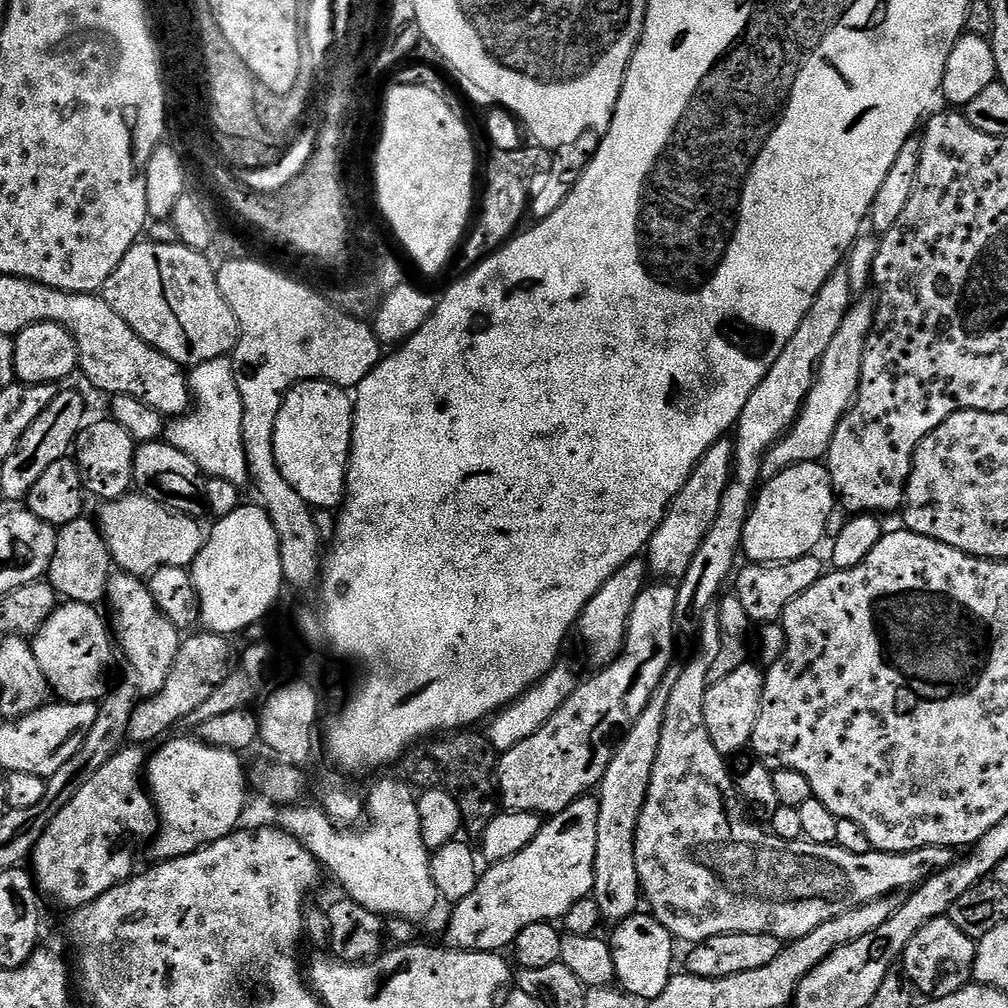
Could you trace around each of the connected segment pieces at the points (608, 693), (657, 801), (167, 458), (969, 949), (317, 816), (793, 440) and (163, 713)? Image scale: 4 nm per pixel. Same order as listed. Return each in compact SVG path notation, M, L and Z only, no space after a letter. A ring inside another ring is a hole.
M652 582L645 586L642 594L638 594L634 601L634 610L630 610L628 633L619 656L592 674L596 676L590 677L585 684L584 681L577 683L570 698L566 698L563 706L534 735L518 742L518 746L497 759L494 784L498 789L499 803L507 811L555 814L566 810L566 806L591 793L599 785L606 774L606 766L612 757L618 733L631 728L642 710L646 710L650 698L661 687L660 682L672 664L672 655L676 652L675 636L678 636L676 590L677 585L672 582Z
M704 652L701 656L696 656L688 664L688 669L673 682L672 688L667 689L668 701L664 711L664 721L662 722L662 742L658 742L658 758L654 758L654 774L650 774L650 790L646 794L646 802L640 811L638 824L636 826L636 841L634 842L634 862L638 868L640 879L640 891L643 903L648 904L647 911L677 941L685 940L688 946L701 944L704 940L709 940L722 934L770 934L778 938L781 942L791 942L810 934L810 930L818 930L822 922L830 922L830 918L838 918L838 914L846 914L846 910L854 910L868 902L881 900L883 896L903 893L921 884L923 880L928 880L936 873L946 870L954 863L954 852L951 848L923 848L913 852L903 852L894 854L893 852L871 851L866 854L850 854L846 850L836 847L835 844L809 844L807 840L780 840L774 835L765 835L759 832L752 824L744 821L744 816L740 813L741 805L738 803L738 792L734 787L734 776L728 773L726 757L718 750L714 750L714 742L710 742L710 730L706 730L706 720L704 718L704 695L710 683L708 670L714 659L713 653Z
M153 442L139 445L134 454L132 482L139 495L158 502L166 510L193 518L205 515L208 507L204 493L205 477L200 467L173 444Z
M947 918L931 920L906 946L902 957L902 972L911 987L924 998L946 998L962 990L972 980L972 963L976 957L977 941L962 934L958 926Z
M403 779L400 780L380 780L372 789L369 790L368 796L366 795L366 821L368 820L368 825L366 825L361 832L352 832L356 830L341 830L324 815L323 811L316 809L315 812L312 808L296 809L296 806L284 806L279 809L280 821L278 821L278 827L281 832L293 836L294 839L296 839L297 842L300 843L300 845L304 847L304 849L308 851L315 860L317 860L317 862L319 862L321 869L323 869L327 875L329 872L329 874L332 875L342 887L344 887L343 895L347 897L347 899L352 900L355 904L362 906L366 910L376 913L376 915L381 918L389 918L388 916L401 916L404 920L424 920L432 911L435 910L436 904L438 905L434 878L430 874L432 858L428 847L422 842L422 828L420 826L420 819L418 818L418 806L416 805L418 799L417 793L415 791L412 793L411 790L403 784L405 781Z
M871 299L860 300L857 304L855 301L849 307L846 318L842 318L842 326L838 326L838 334L834 334L830 346L826 346L826 354L822 354L820 364L816 367L816 376L812 379L798 418L793 422L791 430L764 455L762 472L763 475L765 472L765 477L776 476L795 464L814 464L827 457L834 430L856 398L862 372L864 343L872 329L873 311Z
M207 630L185 635L181 639L178 658L170 670L170 678L166 678L166 686L162 686L158 694L141 699L128 718L126 736L133 745L148 746L151 740L159 741L167 737L171 733L168 731L179 720L187 721L188 716L194 714L194 710L198 710L198 706L202 706L210 694L214 694L214 690L227 678L233 663L232 648L228 643L229 637Z

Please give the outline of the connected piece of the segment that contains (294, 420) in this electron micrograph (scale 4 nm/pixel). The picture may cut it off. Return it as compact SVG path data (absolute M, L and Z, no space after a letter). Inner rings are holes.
M305 380L284 396L274 426L274 454L282 478L313 509L339 509L348 486L348 458L352 455L353 397L337 384Z

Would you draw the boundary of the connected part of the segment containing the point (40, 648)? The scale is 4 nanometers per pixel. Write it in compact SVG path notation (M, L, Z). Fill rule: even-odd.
M61 603L31 641L34 658L38 658L38 666L42 666L42 674L46 674L51 695L57 701L96 704L109 691L108 667L112 664L114 637L105 617L96 611L91 604Z

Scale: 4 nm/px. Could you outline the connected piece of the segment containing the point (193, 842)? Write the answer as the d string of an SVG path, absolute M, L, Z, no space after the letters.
M168 738L159 745L156 754L146 762L146 786L158 813L158 831L151 841L152 852L157 861L173 860L196 852L213 844L218 838L237 831L240 815L244 812L244 795L250 792L250 780L244 777L244 764L239 755L230 748L211 748L210 745L193 740Z

